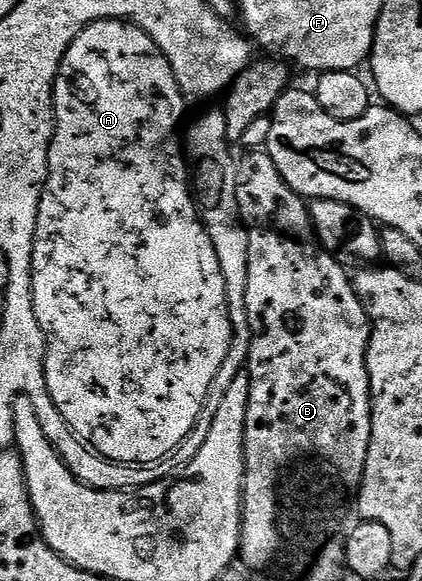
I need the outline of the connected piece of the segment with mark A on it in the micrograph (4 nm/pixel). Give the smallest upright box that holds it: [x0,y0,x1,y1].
[32,21,232,467]

